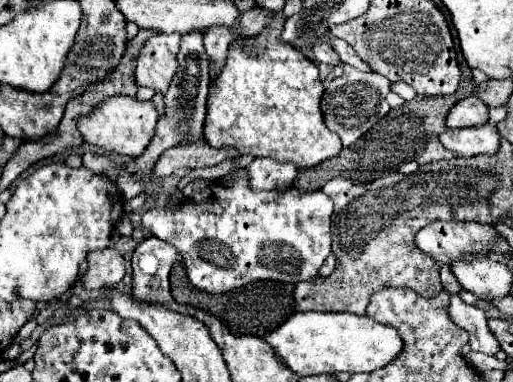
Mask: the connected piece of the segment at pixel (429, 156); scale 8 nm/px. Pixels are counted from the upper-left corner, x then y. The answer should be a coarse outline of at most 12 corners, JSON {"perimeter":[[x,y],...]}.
{"perimeter":[[432,136],[426,150],[416,158],[428,164],[442,158],[458,158],[440,146],[438,136]]}

